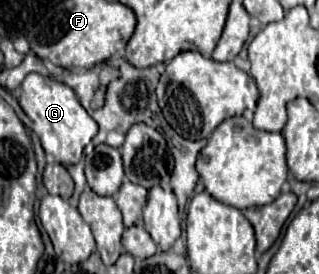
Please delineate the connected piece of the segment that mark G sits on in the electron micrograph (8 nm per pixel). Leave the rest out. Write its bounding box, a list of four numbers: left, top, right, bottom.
[19,74,97,166]

